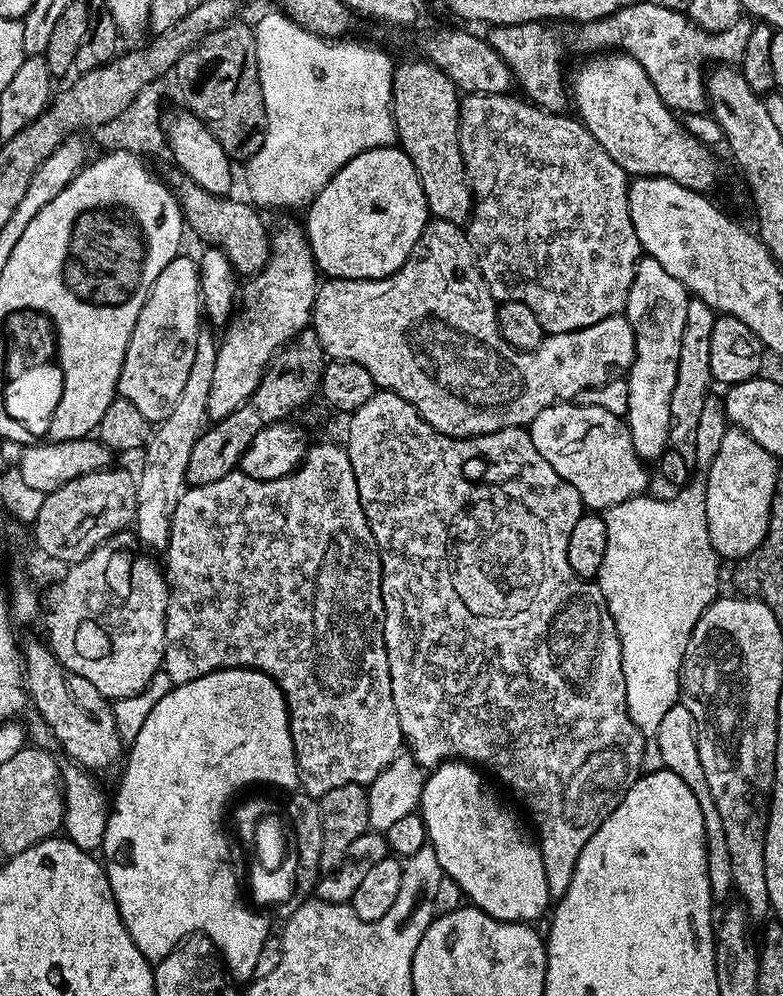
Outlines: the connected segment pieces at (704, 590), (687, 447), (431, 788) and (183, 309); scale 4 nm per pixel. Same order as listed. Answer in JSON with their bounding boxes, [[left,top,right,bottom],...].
[[598,475,722,772],[667,298,717,465],[418,760,550,924],[118,254,202,422]]

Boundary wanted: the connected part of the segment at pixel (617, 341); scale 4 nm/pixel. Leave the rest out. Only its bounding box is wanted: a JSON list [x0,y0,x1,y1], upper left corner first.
[356,219,636,438]

